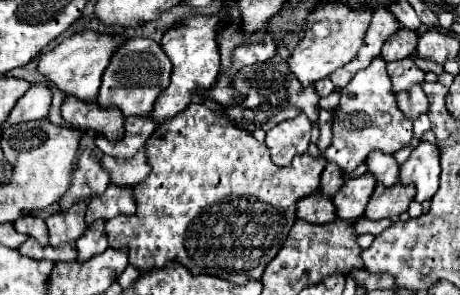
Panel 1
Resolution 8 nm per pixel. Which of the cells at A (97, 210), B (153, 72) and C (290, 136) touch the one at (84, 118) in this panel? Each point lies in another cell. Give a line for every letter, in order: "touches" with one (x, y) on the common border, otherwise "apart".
A: apart
B: touches (116, 109)
C: apart

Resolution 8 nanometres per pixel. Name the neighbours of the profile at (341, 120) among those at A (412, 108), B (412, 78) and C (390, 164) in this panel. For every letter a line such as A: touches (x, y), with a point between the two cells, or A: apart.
A: touches (400, 110)
B: touches (389, 79)
C: touches (377, 150)

